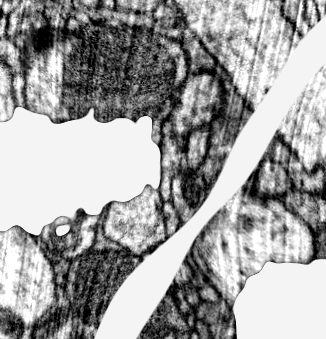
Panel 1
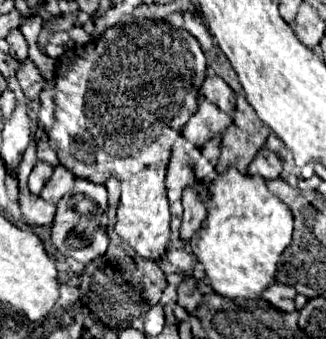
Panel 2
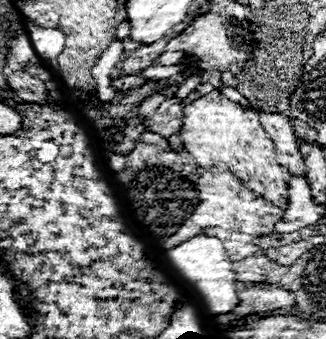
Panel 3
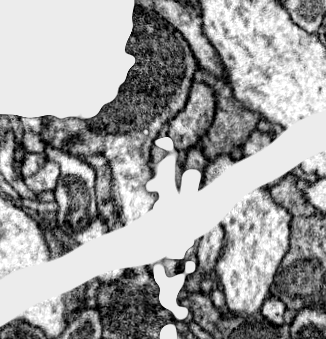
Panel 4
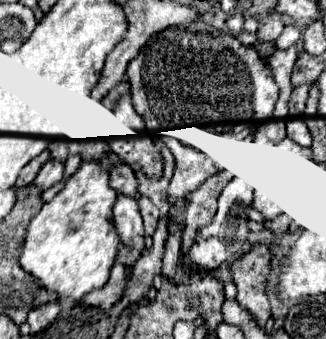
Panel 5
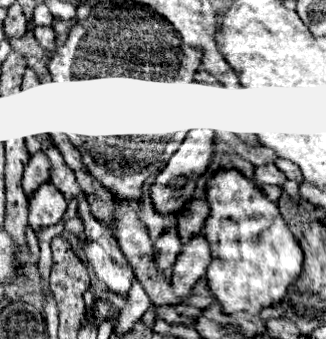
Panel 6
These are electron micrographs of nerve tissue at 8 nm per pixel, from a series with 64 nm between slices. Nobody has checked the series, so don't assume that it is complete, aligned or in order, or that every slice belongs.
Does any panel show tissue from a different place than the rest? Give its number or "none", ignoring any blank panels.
3

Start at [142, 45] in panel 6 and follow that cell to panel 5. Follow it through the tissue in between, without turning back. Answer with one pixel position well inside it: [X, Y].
[203, 101]

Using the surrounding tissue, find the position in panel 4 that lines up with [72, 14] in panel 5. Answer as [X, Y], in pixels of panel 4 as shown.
[252, 5]

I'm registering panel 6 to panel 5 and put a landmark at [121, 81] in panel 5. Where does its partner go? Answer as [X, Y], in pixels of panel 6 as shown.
[205, 67]

